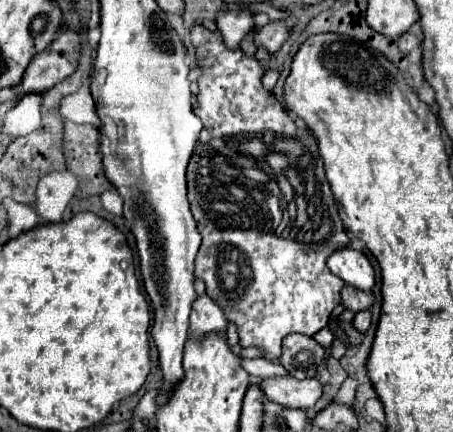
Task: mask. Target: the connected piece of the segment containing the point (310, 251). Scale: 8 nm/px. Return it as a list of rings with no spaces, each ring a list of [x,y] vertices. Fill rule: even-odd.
[[[200,24],[192,26],[190,40],[192,40],[192,46],[196,50],[196,64],[202,70],[200,76],[198,76],[198,94],[196,94],[194,114],[204,124],[204,128],[200,132],[200,138],[198,138],[198,146],[194,148],[194,154],[190,158],[190,166],[188,166],[188,172],[186,172],[186,176],[188,176],[188,202],[190,202],[190,208],[192,208],[192,216],[194,216],[196,224],[198,224],[198,232],[202,234],[202,246],[200,246],[198,256],[196,256],[196,278],[204,280],[206,294],[224,310],[228,322],[234,322],[238,326],[240,344],[244,348],[248,348],[248,346],[262,348],[264,350],[264,358],[274,362],[274,360],[280,358],[280,344],[282,344],[284,336],[294,334],[294,332],[306,334],[306,336],[314,336],[318,330],[328,326],[332,310],[340,304],[340,290],[342,290],[344,282],[342,282],[342,278],[334,276],[328,270],[326,260],[338,248],[346,248],[350,244],[350,238],[348,238],[348,234],[346,234],[346,230],[342,226],[342,220],[340,220],[338,212],[336,212],[336,202],[334,202],[330,184],[328,184],[326,174],[324,174],[324,164],[322,164],[322,158],[320,158],[320,152],[318,152],[316,138],[308,130],[300,130],[290,120],[286,108],[278,102],[274,92],[264,90],[262,76],[264,76],[266,68],[256,58],[246,56],[242,52],[242,48],[238,48],[238,50],[226,48],[226,44],[222,42],[222,36],[218,32],[210,32],[204,26],[200,26]],[[272,168],[282,170],[284,176],[290,180],[292,196],[282,196],[278,192],[278,184],[272,182]]]

